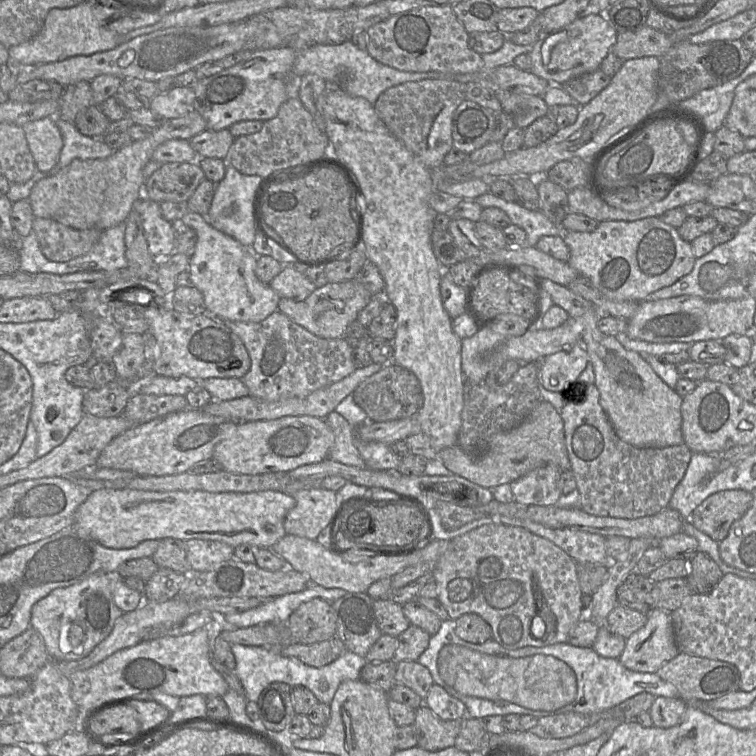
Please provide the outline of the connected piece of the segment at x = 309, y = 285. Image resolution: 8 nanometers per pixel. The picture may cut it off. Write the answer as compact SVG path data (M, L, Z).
M284 265L281 272L271 281L270 286L281 298L295 301L305 300L315 289L315 285L293 265Z

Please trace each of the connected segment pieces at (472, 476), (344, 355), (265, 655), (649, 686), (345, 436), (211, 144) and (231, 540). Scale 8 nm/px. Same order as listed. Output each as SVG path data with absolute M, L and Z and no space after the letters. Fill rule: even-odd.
M544 400L518 426L491 438L483 452L469 454L457 444L443 449L438 458L452 474L488 489L510 484L528 472L548 464L556 465L561 472L571 469L560 411Z
M279 310L261 322L225 321L244 343L251 367L242 381L249 395L275 402L310 393L330 386L356 370L351 343L346 338L325 339L296 324Z
M230 644L230 646L236 662L234 673L244 688L247 701L254 701L255 703L268 685L274 682L282 682L291 687L304 686L313 692L319 703L330 704L339 685L343 681L359 680L360 672L367 663L365 657L346 650L333 662L315 668L302 663L296 658L284 657L279 652L268 648L240 644Z
M455 620L442 621L439 631L431 635L427 649L417 661L430 671L434 684L465 704L468 717L482 719L518 714L541 718L566 712L592 714L641 693L679 698L676 687L656 673L629 670L618 659L600 656L592 647L577 647L565 642L507 649L493 639L473 644L459 638L455 626Z
M335 411L330 412L324 419L335 436L329 458L341 464L366 469L366 463L354 445L355 428Z
M229 129L219 131L205 130L190 139L190 143L198 154L198 158L225 159L235 138Z
M103 488L89 493L75 513L73 526L112 549L129 549L146 540L165 538L214 540L232 547L250 544L271 549L286 535L284 520L294 505L293 496L272 490L213 493Z

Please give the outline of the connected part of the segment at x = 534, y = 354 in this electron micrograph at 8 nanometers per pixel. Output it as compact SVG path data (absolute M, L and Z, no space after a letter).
M569 318L562 325L553 329L544 329L540 326L521 336L504 336L496 333L491 327L478 330L473 336L462 339L461 357L462 370L465 376L465 385L478 384L485 380L494 369L499 368L507 360L516 360L521 363L540 362L544 357L563 350L565 345L581 343L580 319Z

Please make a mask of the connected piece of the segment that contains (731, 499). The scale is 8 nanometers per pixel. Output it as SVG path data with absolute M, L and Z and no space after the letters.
M723 490L707 497L693 511L690 522L700 532L720 543L731 525L751 507L753 496L745 490Z

